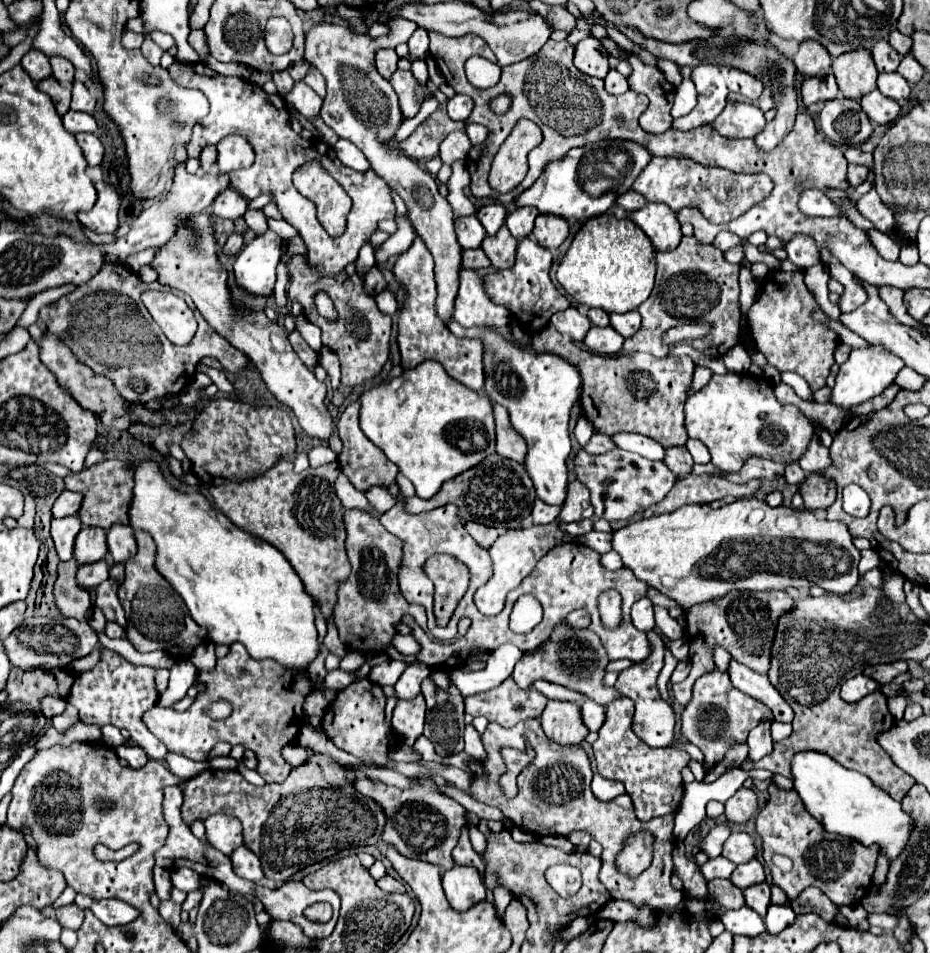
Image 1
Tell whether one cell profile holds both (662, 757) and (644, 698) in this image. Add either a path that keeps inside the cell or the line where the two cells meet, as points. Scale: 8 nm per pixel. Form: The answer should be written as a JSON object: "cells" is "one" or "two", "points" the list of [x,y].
{"cells":"two","points":[[622,697],[630,698],[632,703],[634,703],[633,732],[645,744],[653,748],[670,747]]}

